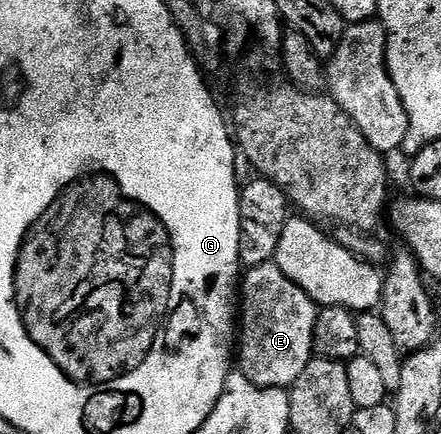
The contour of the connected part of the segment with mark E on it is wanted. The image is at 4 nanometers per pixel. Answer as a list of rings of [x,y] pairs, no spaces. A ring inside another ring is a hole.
[[[275,263],[260,265],[254,269],[248,270],[244,274],[243,280],[239,285],[239,371],[243,375],[247,375],[247,379],[251,379],[251,383],[255,383],[264,389],[283,389],[288,390],[299,379],[299,375],[303,375],[303,371],[307,371],[307,363],[313,360],[315,354],[313,352],[313,340],[315,339],[315,325],[317,323],[317,314],[319,306],[317,302],[312,301],[302,289],[294,283],[287,275],[283,275],[283,271]]]

